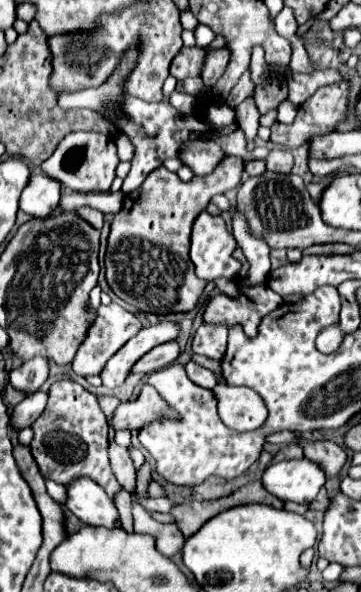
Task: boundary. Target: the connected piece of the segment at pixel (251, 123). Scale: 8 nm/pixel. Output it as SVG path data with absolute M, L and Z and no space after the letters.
M248 97L246 101L242 101L238 107L236 107L236 121L240 123L244 135L246 135L246 141L254 141L258 137L258 119L260 119L260 111L254 103L254 97Z

